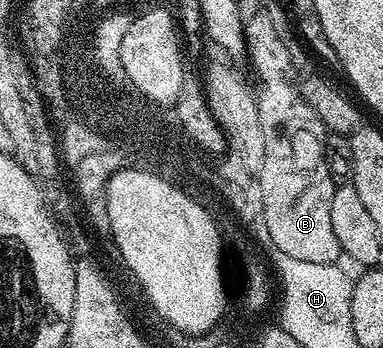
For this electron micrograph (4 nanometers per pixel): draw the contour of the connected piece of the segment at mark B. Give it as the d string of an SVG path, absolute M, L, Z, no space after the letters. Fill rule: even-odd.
M280 79L280 125L278 141L274 141L274 153L264 153L264 167L260 167L257 183L265 189L267 221L274 240L286 252L307 261L335 264L343 256L339 240L332 231L332 195L336 180L330 174L331 163L325 153L327 129L321 117L302 96L297 84Z

